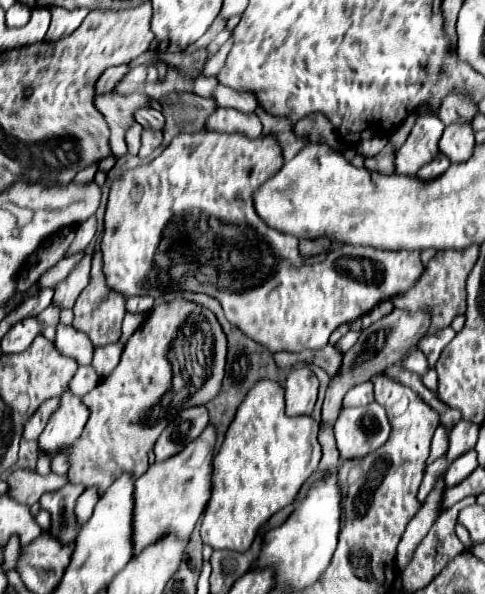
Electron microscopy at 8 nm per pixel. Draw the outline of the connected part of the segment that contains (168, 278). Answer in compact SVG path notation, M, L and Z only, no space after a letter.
M211 131L179 133L153 161L149 161L141 167L135 167L131 171L125 171L111 185L109 203L107 203L107 211L105 211L105 235L101 239L103 271L107 277L107 285L125 297L131 297L131 295L159 297L167 291L195 291L195 293L207 293L211 297L217 297L223 305L225 317L233 325L237 325L251 339L265 345L271 353L277 353L277 351L321 349L329 341L329 335L333 333L335 327L363 317L377 303L381 303L385 299L393 299L393 297L409 291L409 287L413 287L419 281L421 273L425 271L419 251L409 253L409 251L383 251L383 249L369 249L369 247L335 245L329 251L309 257L307 261L301 263L301 257L297 251L297 237L289 237L287 233L277 233L277 229L269 229L269 225L265 225L265 221L261 221L261 217L257 217L257 211L253 209L253 193L265 181L269 181L269 177L273 177L273 173L277 173L277 169L281 169L281 163L283 163L283 149L281 149L277 137L271 133L263 133L255 139L249 139L243 133L233 133L233 135L221 135L221 133L211 133Z

